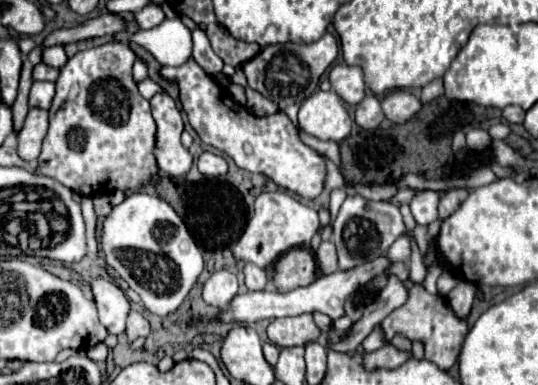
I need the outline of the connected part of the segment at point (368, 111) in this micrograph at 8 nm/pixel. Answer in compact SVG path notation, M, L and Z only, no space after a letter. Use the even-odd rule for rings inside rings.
M368 95L364 97L358 107L356 107L356 113L354 113L354 119L356 123L362 127L362 129L376 129L382 119L384 119L384 113L382 113L382 107L380 107L380 99L376 95Z

